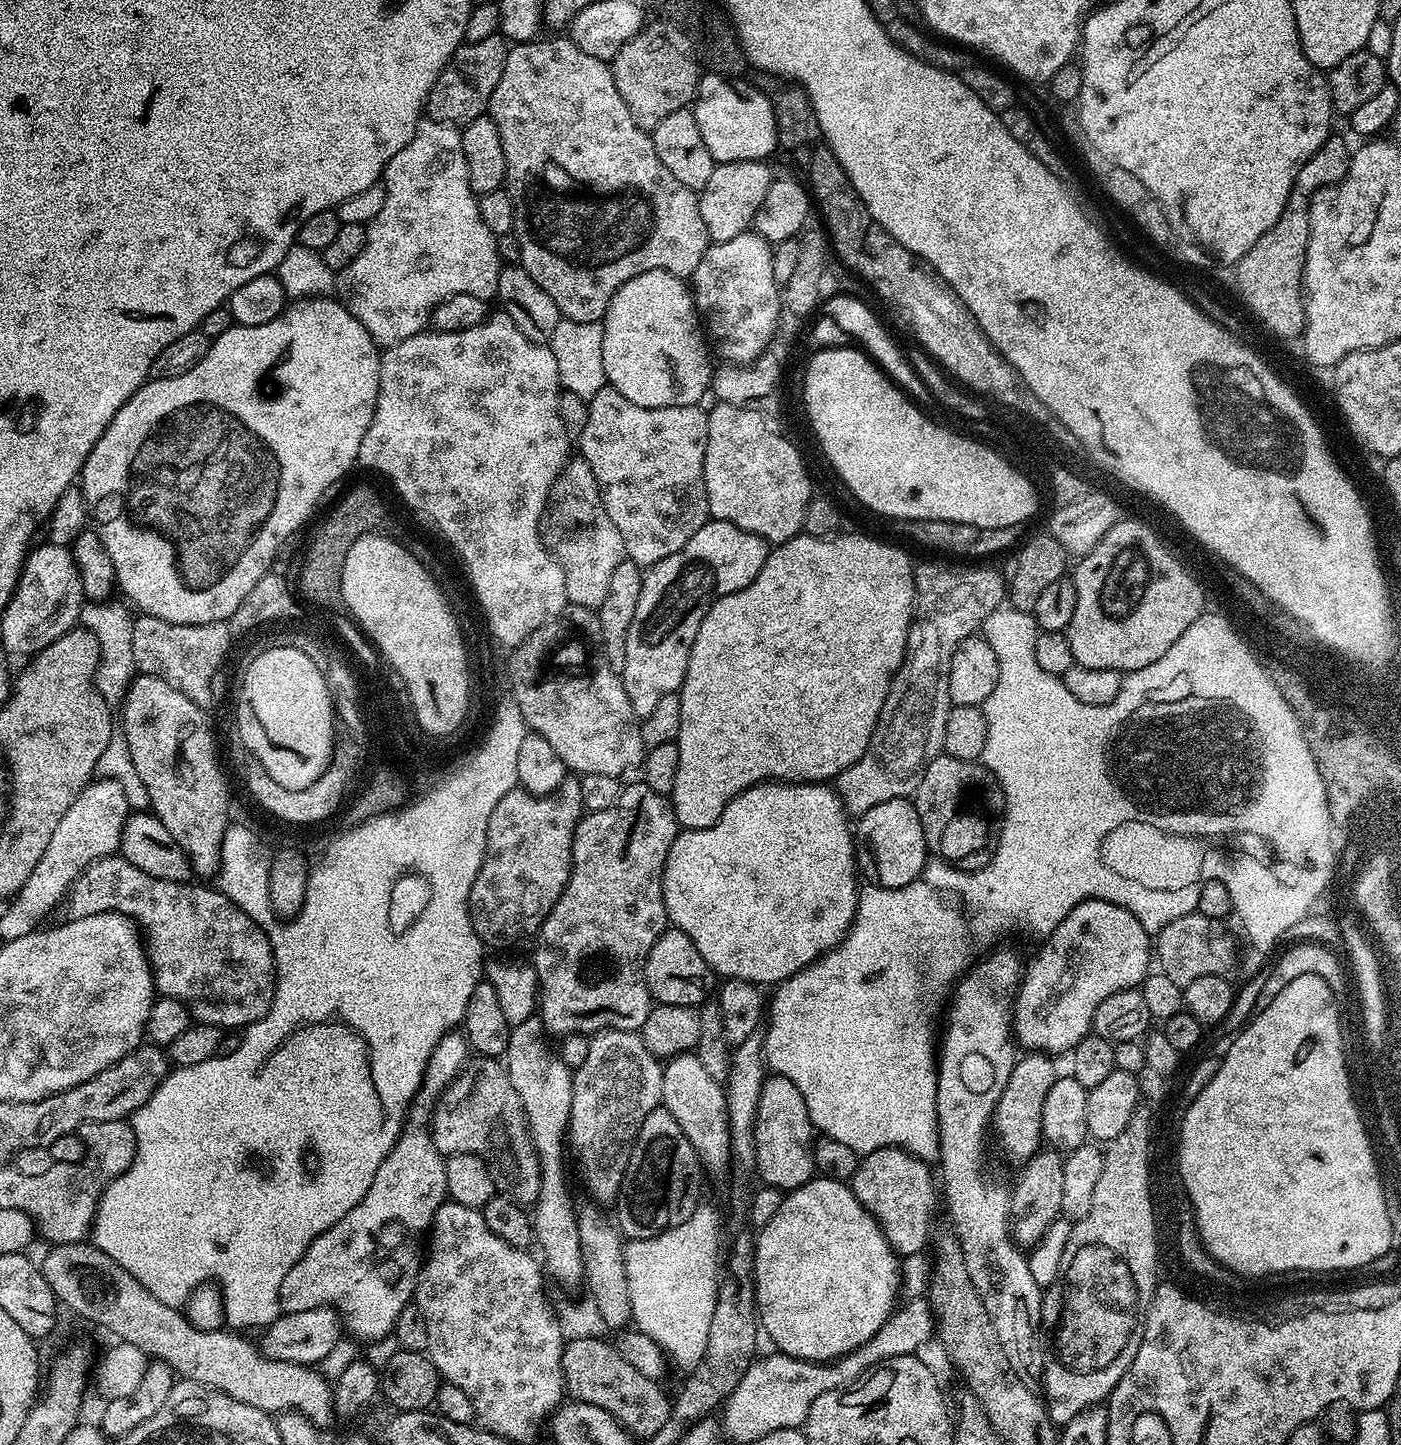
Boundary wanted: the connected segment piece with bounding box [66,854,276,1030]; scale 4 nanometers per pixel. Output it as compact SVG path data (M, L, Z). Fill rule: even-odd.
M119 854L102 857L100 860L93 861L72 884L66 896L66 905L68 904L69 912L67 915L71 919L77 920L78 918L93 916L99 912L121 912L129 920L139 925L146 937L146 948L150 953L150 963L154 973L156 990L160 996L168 996L171 1000L183 1002L193 1021L201 1024L213 1024L225 1030L243 1030L248 1025L261 1020L271 1010L276 997L276 959L272 953L272 943L268 941L268 936L264 933L263 928L259 924L255 924L237 904L230 902L230 898L226 898L223 892L215 887L212 887L213 889L203 888L200 884L192 883L175 884L174 882L166 882L162 878L154 878L150 874L146 874L146 870L138 870L138 866L134 866L126 857Z

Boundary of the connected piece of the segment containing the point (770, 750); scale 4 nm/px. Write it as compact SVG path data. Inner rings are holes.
M848 532L845 536L809 536L801 534L790 538L785 544L777 544L769 551L758 578L742 590L729 596L718 598L710 606L686 666L686 678L678 693L682 702L682 726L674 741L678 750L678 778L670 793L672 809L676 811L676 823L681 829L709 828L718 822L722 810L738 794L761 782L787 782L789 784L815 784L828 782L845 772L854 762L866 754L870 738L876 729L880 711L886 694L890 690L896 671L904 665L908 650L908 629L912 627L912 617L916 606L916 583L912 577L914 560L900 548L883 544L872 536L859 536Z

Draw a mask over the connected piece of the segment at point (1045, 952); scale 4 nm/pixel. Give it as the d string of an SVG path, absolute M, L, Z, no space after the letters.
M1083 900L1078 906L1074 906L1074 910L1070 910L1070 914L1066 914L1066 918L1057 928L1052 929L1048 940L1040 948L1040 953L1032 960L1032 965L1027 965L1026 971L1022 976L1022 983L1018 988L1018 995L1014 1000L1014 1036L1021 1044L1024 1043L1028 1050L1039 1050L1044 1054L1053 1054L1052 1052L1064 1052L1076 1047L1076 1044L1084 1036L1089 1035L1090 1025L1094 1018L1094 1010L1098 1010L1098 1006L1102 1006L1102 1002L1106 1002L1106 998L1110 998L1110 994L1118 994L1127 988L1136 988L1144 983L1145 977L1150 972L1148 963L1154 960L1154 944L1150 939L1149 929L1144 928L1142 922L1130 910L1111 904L1105 900Z

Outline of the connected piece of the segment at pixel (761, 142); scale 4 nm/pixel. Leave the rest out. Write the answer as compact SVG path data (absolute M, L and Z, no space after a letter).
M704 74L696 90L694 111L698 130L702 130L702 142L706 142L706 150L710 150L717 164L767 161L768 155L778 148L776 119L767 95L761 89L759 92L756 88L743 88L738 83L727 76Z

